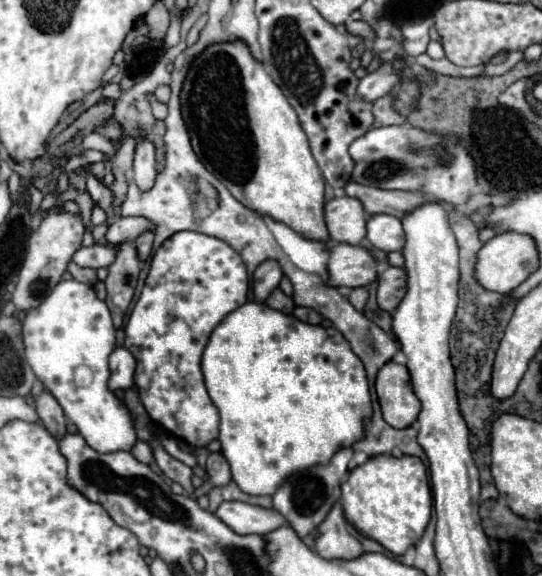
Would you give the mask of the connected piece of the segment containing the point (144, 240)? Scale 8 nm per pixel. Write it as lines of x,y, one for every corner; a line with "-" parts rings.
142,233
142,235
134,241
134,247
136,247
138,259
140,259
142,263
150,257
150,251
152,251
152,241
154,241
154,235
152,235
152,233

